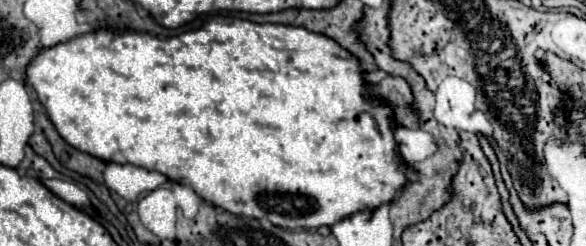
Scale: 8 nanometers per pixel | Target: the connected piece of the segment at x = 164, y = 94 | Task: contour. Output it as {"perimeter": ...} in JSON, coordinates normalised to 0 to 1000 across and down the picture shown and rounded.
{"perimeter":[[[358,65],[341,122],[324,122],[297,154],[263,154],[246,130],[212,122],[208,138],[195,138],[188,122],[174,122],[167,138],[147,138],[126,154],[109,179],[96,179],[82,203],[72,203],[58,252],[44,285],[48,341],[61,366],[65,407],[75,439],[82,439],[82,480],[96,512],[99,545],[130,610],[140,610],[160,642],[198,667],[229,667],[249,691],[266,691],[290,732],[300,732],[314,756],[324,756],[341,805],[352,821],[382,846],[403,878],[427,886],[457,886],[464,911],[491,935],[505,927],[546,927],[567,919],[577,894],[601,878],[618,854],[642,854],[652,829],[666,829],[676,789],[693,748],[693,699],[700,707],[700,675],[679,618],[679,585],[672,569],[676,480],[672,439],[642,390],[625,390],[625,301],[618,285],[614,244],[584,195],[573,163],[529,130],[515,106],[491,98],[433,98],[427,81],[386,73],[386,65]]]}

